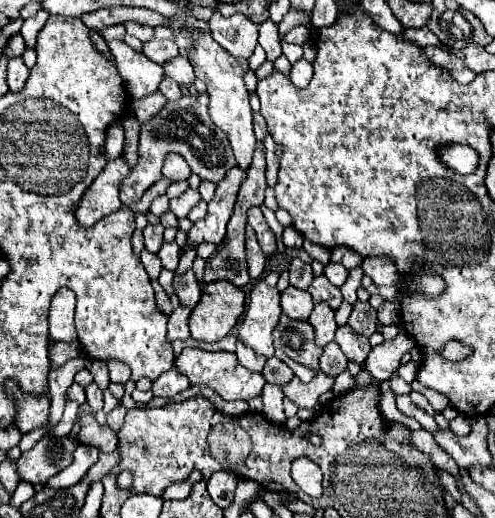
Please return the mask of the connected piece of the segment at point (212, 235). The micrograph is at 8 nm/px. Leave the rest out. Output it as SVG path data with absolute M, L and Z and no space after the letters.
M239 165L229 169L229 173L225 173L223 181L217 183L215 197L209 201L207 215L201 221L193 223L193 227L189 231L187 245L197 245L203 241L217 245L223 241L225 227L227 227L227 221L233 213L233 205L235 205L243 175L245 175L245 171Z

